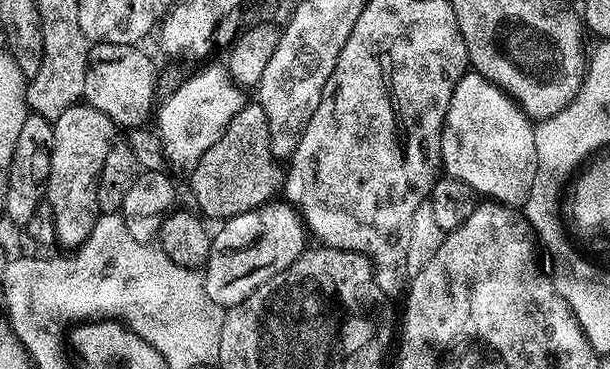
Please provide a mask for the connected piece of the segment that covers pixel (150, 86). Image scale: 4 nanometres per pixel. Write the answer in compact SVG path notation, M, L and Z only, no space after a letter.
M106 42L90 45L83 98L88 105L106 114L114 127L144 127L154 113L153 97L156 94L157 66L141 48Z

